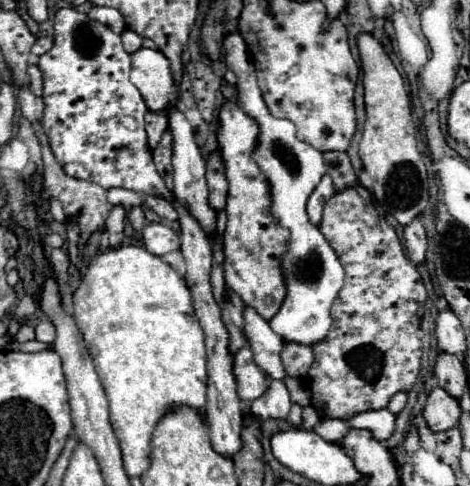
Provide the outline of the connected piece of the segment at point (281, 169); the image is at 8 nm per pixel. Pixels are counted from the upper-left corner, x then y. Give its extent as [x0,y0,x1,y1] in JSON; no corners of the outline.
[223,32,343,346]

